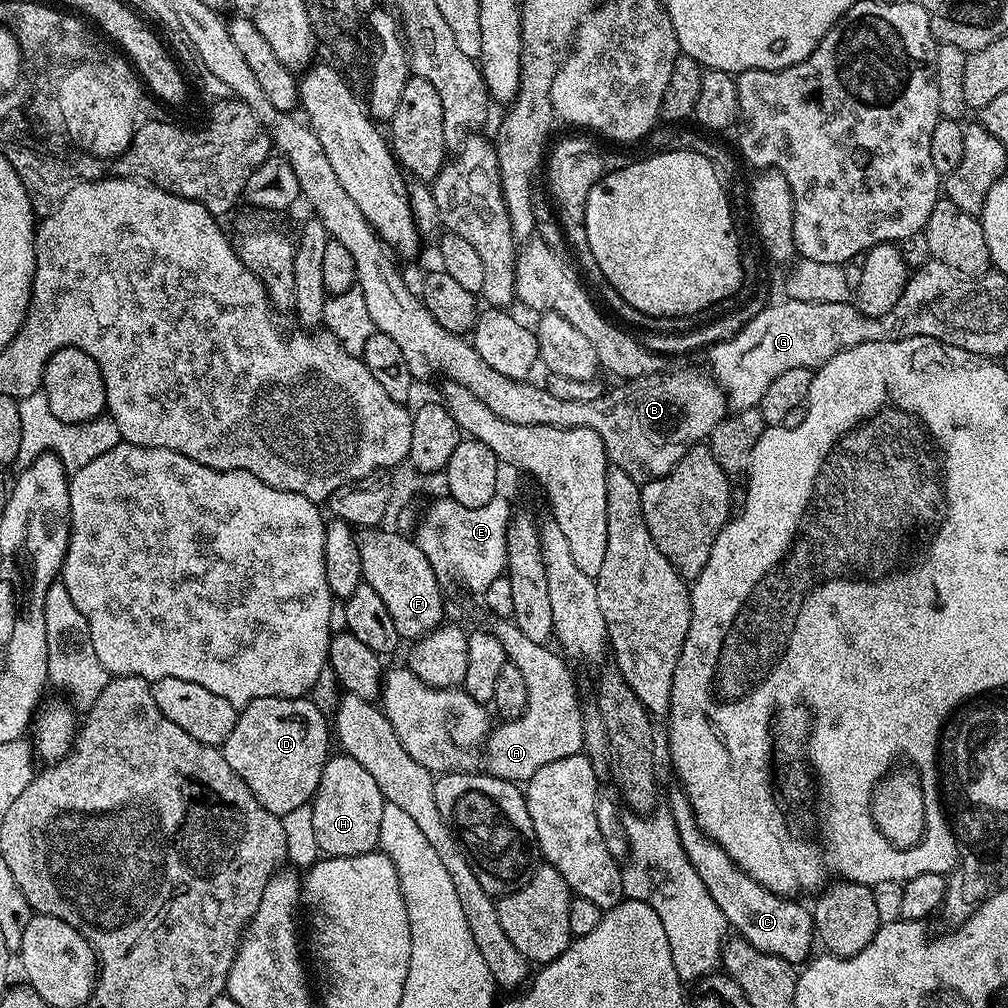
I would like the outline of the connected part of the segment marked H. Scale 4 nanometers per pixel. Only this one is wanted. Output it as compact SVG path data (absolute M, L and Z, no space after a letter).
M343 754L329 755L326 766L322 770L322 778L318 782L318 790L312 797L312 830L311 839L321 848L325 857L329 856L361 856L367 852L377 851L380 843L380 823L382 810L386 803L382 790L378 790L378 782L354 758Z

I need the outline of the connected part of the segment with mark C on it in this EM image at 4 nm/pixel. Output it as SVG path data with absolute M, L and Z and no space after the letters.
M673 786L668 792L666 807L672 813L674 826L680 835L682 850L686 850L686 858L690 866L698 872L698 878L706 882L706 890L710 890L710 898L718 902L718 910L726 918L729 929L741 936L750 946L758 946L766 954L774 954L783 960L789 960L793 966L800 966L809 959L808 951L814 944L814 925L811 911L807 907L796 904L795 899L775 896L770 890L763 888L749 872L745 872L737 864L736 857L726 854L721 844L708 839L696 821L694 810L688 806L688 799L683 788Z

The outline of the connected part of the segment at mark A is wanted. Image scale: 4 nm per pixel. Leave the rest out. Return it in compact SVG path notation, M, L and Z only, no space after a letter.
M496 618L491 622L490 630L498 642L502 642L508 663L518 666L526 682L526 710L517 720L508 720L501 728L493 727L489 731L482 749L482 764L488 767L485 768L487 775L513 782L526 782L549 762L581 755L584 746L584 713L581 705L576 705L576 684L568 669L569 661L555 647L526 638L526 634L522 634L522 630L518 630L511 619Z

